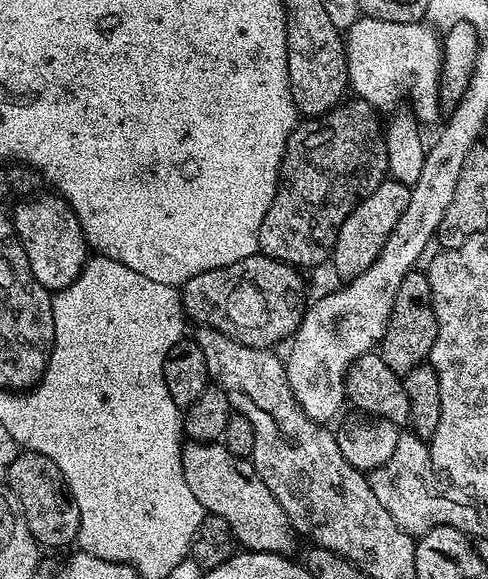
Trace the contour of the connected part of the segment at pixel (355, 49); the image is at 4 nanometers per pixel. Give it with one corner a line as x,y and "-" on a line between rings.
362,16
349,28
344,39
351,93
359,101
369,102
377,112
395,111
399,107
396,105
409,94
413,98
410,110
416,121
421,124
434,121
442,113
440,42
442,46
441,35
423,21
391,22

